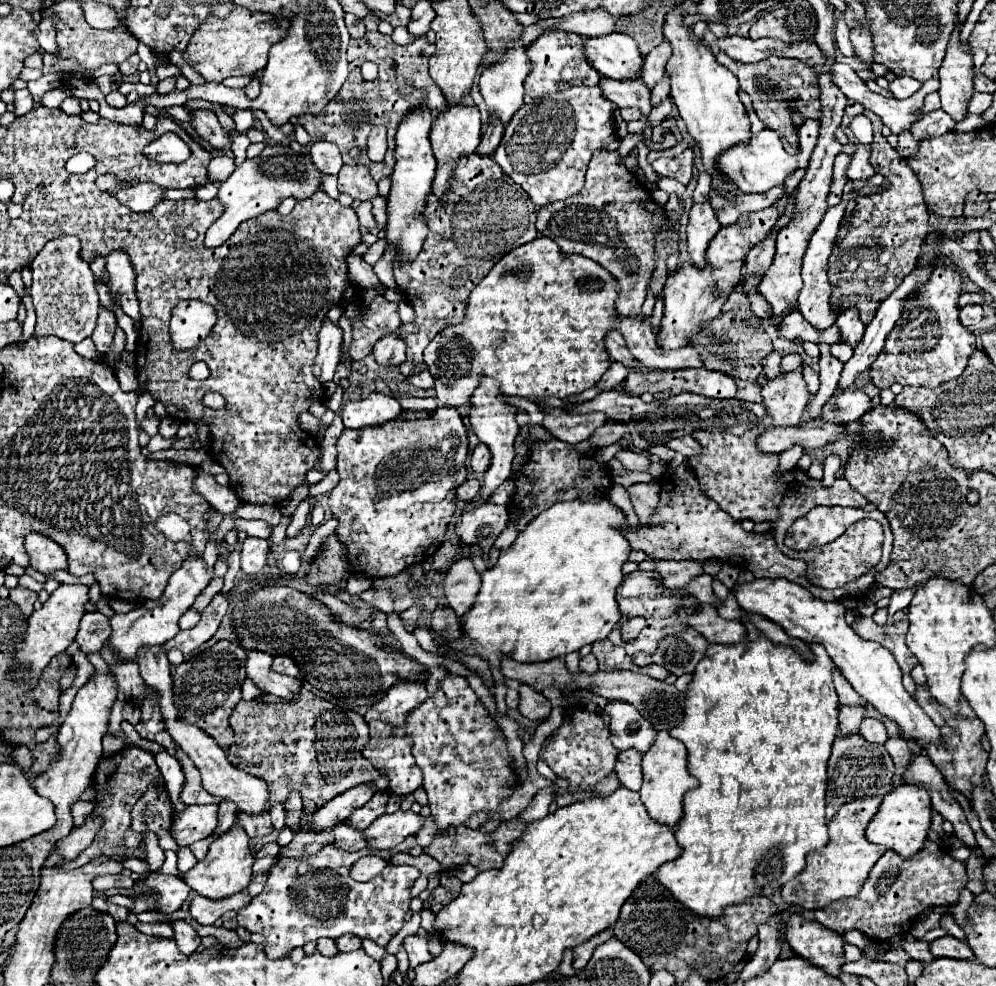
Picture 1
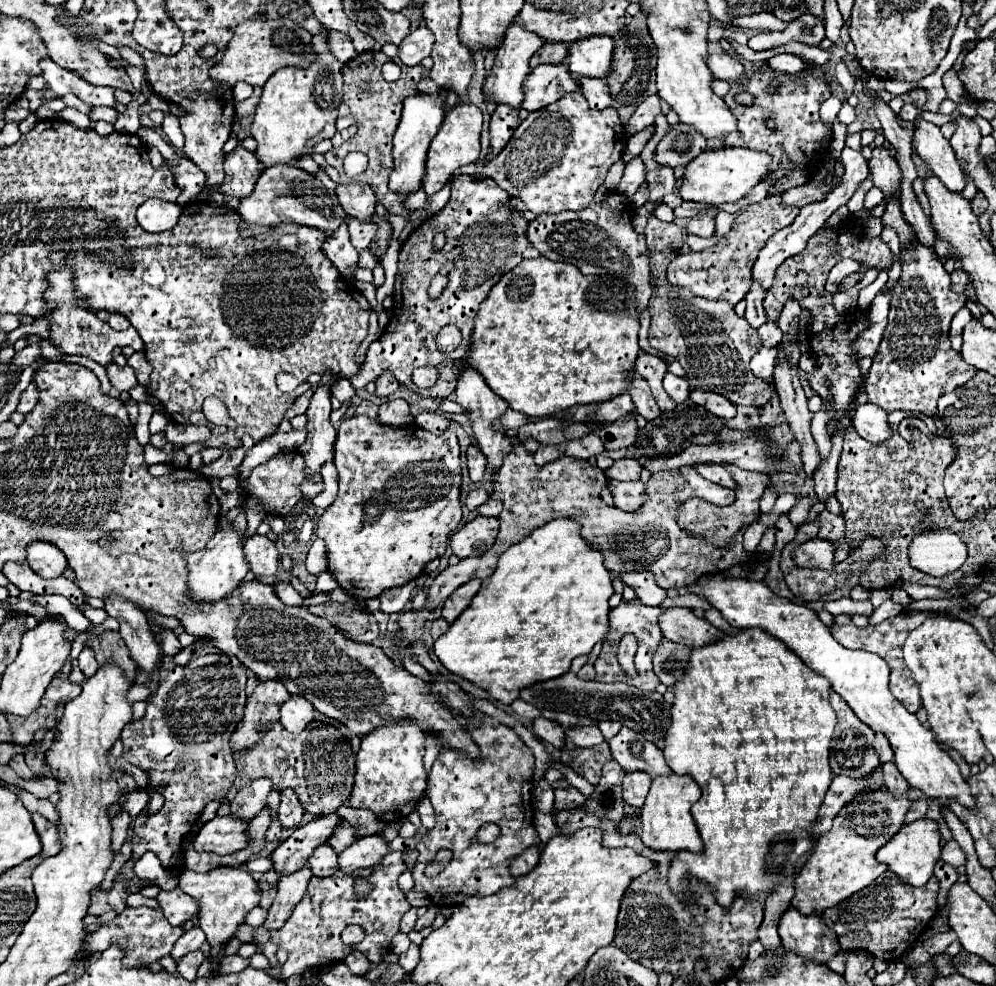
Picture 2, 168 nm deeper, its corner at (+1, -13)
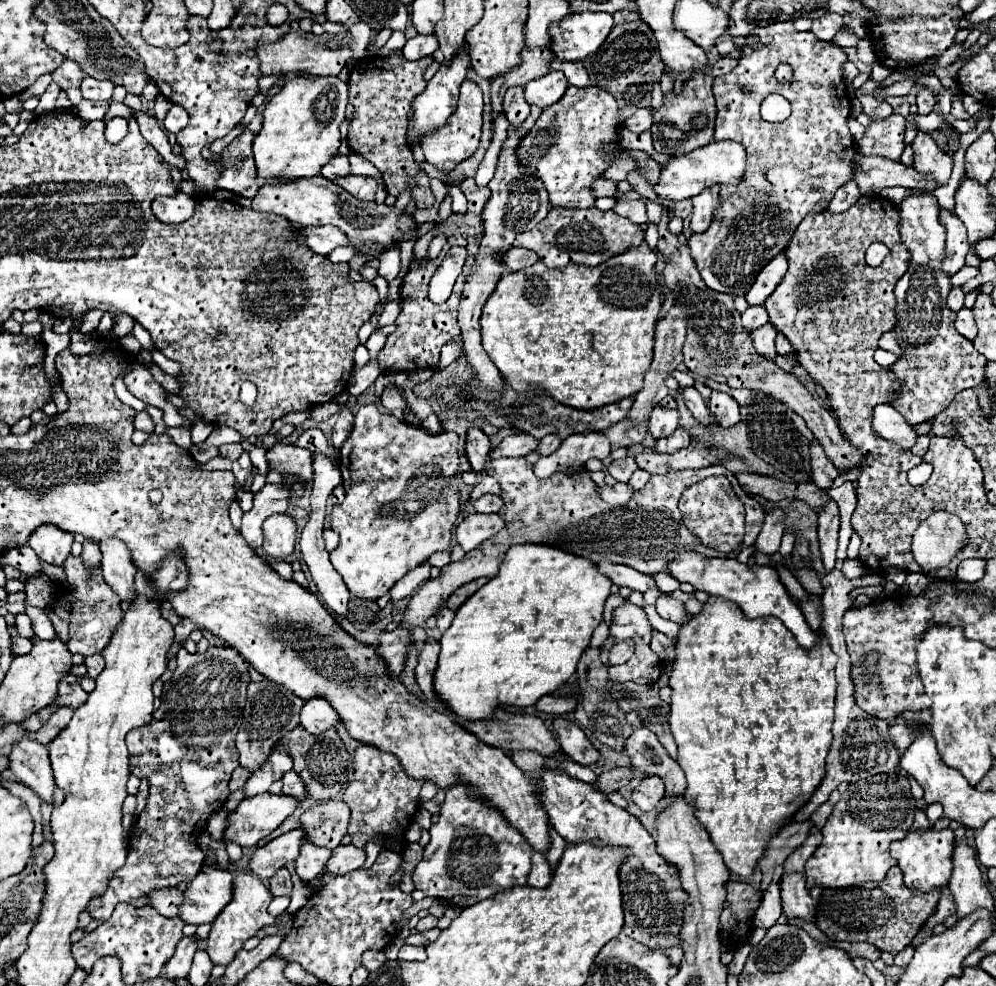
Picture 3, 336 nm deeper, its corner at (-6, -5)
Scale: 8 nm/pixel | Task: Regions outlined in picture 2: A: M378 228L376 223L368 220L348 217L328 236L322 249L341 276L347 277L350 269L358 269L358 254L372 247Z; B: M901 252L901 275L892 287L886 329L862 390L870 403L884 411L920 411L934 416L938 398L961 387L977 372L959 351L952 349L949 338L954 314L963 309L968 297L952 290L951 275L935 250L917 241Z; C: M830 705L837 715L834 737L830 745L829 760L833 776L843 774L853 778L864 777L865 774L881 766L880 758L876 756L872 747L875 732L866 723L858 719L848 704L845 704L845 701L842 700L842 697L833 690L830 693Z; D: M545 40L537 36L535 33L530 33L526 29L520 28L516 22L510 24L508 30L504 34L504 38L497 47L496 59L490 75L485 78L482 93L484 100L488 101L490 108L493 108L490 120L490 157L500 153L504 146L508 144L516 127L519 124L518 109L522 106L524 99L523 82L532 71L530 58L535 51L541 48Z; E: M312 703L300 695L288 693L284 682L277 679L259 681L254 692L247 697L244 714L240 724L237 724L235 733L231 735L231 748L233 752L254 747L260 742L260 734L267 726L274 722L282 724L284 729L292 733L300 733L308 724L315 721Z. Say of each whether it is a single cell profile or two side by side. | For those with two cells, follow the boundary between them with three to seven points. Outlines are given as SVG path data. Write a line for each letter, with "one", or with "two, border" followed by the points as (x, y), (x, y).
A: two, border (346, 221), (349, 241), (358, 252)
B: one
C: one
D: two, border (492, 107), (498, 104), (506, 104), (517, 110)
E: two, border (290, 694), (279, 707), (279, 721)

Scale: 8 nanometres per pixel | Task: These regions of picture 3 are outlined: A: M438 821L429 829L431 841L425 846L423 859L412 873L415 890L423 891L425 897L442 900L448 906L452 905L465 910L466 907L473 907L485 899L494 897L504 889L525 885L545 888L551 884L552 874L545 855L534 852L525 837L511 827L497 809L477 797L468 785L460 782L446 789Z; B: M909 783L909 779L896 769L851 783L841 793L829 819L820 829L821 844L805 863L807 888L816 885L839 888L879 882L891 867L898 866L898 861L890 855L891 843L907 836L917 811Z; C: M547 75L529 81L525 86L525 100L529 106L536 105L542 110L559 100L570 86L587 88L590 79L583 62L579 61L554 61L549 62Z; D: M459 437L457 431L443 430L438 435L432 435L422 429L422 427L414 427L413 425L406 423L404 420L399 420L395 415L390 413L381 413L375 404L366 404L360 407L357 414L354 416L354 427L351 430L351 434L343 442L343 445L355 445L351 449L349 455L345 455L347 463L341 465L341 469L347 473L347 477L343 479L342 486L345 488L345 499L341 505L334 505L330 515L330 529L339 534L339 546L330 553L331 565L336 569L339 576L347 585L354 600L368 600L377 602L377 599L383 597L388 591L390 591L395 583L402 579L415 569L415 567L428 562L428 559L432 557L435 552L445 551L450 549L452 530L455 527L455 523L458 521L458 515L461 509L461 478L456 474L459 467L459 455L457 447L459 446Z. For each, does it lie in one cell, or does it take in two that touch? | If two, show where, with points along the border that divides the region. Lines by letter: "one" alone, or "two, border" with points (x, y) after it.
A: two, border (534, 852), (531, 855), (531, 865), (526, 875), (527, 884)
B: one
C: two, border (550, 71), (559, 71), (569, 86)
D: one

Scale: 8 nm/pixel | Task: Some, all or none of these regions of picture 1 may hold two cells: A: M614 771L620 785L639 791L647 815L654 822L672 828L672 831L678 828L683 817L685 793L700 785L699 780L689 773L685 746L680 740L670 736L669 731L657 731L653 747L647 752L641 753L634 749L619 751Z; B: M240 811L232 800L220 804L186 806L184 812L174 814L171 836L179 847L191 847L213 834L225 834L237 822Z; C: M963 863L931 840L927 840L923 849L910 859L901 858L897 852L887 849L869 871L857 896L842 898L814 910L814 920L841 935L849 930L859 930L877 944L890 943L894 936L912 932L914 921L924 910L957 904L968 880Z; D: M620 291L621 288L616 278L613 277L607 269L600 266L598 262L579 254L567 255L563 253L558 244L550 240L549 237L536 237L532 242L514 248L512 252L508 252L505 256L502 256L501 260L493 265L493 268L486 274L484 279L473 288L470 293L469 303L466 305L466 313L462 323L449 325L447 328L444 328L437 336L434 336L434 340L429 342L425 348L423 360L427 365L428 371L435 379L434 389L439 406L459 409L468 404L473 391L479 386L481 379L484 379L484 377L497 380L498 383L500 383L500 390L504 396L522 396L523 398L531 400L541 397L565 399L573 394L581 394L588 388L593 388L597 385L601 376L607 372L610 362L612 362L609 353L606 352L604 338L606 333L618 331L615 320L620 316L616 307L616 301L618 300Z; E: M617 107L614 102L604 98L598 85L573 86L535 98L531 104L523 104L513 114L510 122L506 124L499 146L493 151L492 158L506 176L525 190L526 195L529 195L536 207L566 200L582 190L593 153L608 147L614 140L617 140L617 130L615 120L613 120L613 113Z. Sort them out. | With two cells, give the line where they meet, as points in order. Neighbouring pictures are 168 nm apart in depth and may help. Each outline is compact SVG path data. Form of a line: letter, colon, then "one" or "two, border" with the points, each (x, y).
A: two, border (644, 753), (641, 756), (642, 781), (638, 790)
B: two, border (218, 804), (217, 825), (214, 833)
C: one
D: one
E: one

